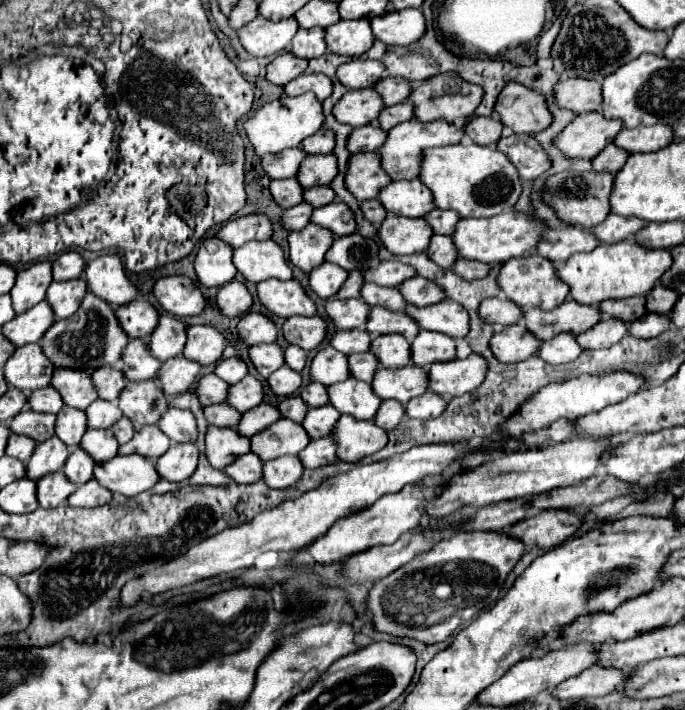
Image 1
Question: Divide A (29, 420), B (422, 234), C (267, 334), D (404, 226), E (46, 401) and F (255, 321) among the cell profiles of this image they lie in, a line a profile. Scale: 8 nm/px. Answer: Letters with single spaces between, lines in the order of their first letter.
A
B D
C F
E

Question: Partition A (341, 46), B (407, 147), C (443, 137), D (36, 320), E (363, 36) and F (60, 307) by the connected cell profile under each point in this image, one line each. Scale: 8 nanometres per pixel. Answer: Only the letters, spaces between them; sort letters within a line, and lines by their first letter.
A E
B C
D
F

